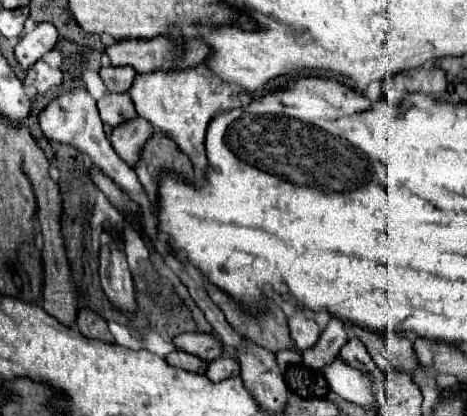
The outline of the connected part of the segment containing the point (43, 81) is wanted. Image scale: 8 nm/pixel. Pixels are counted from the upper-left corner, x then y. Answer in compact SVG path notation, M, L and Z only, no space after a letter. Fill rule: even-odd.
M38 60L34 66L30 66L28 74L24 78L24 86L34 86L40 94L48 92L52 86L58 86L60 82L62 82L62 72L58 68L50 68L42 60Z

